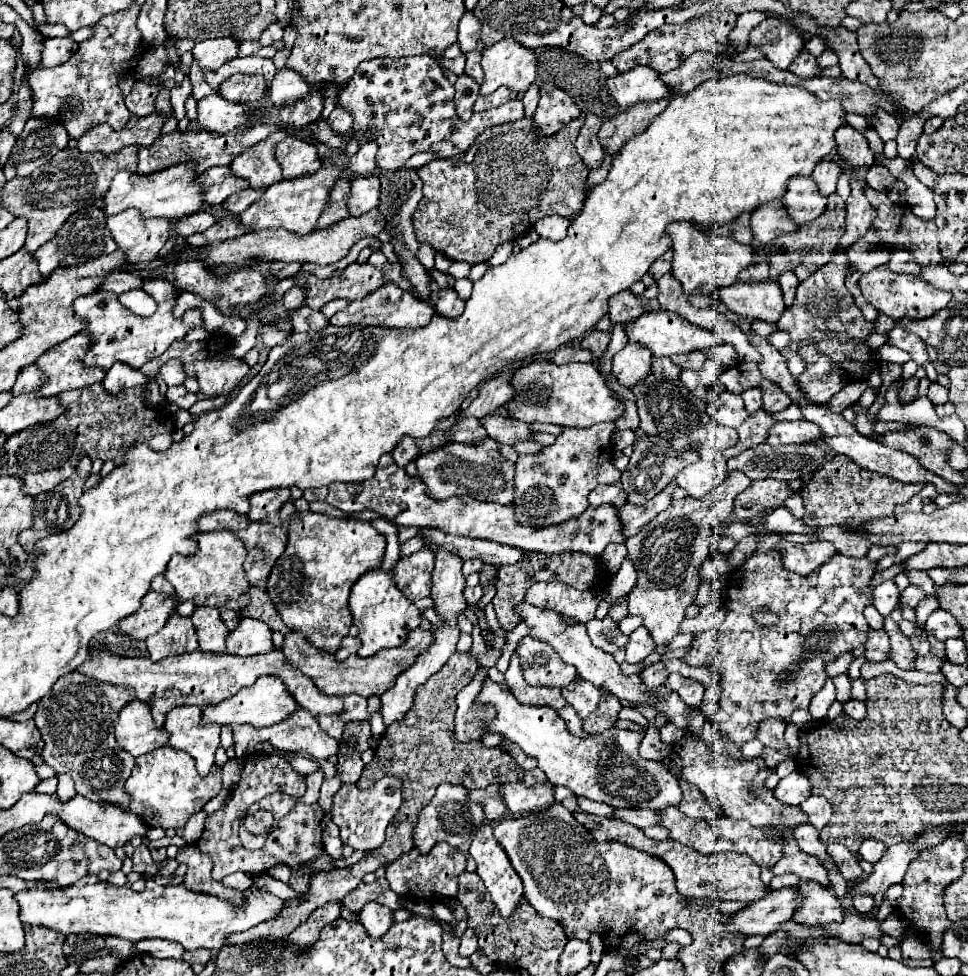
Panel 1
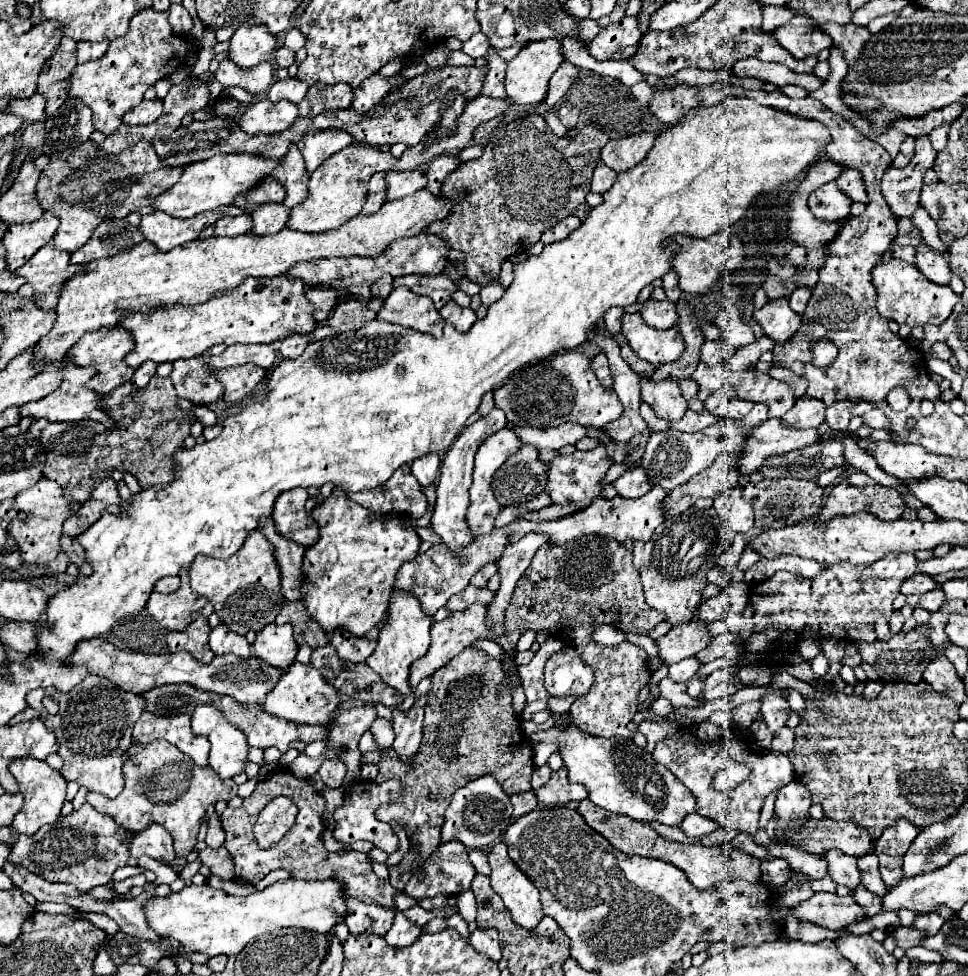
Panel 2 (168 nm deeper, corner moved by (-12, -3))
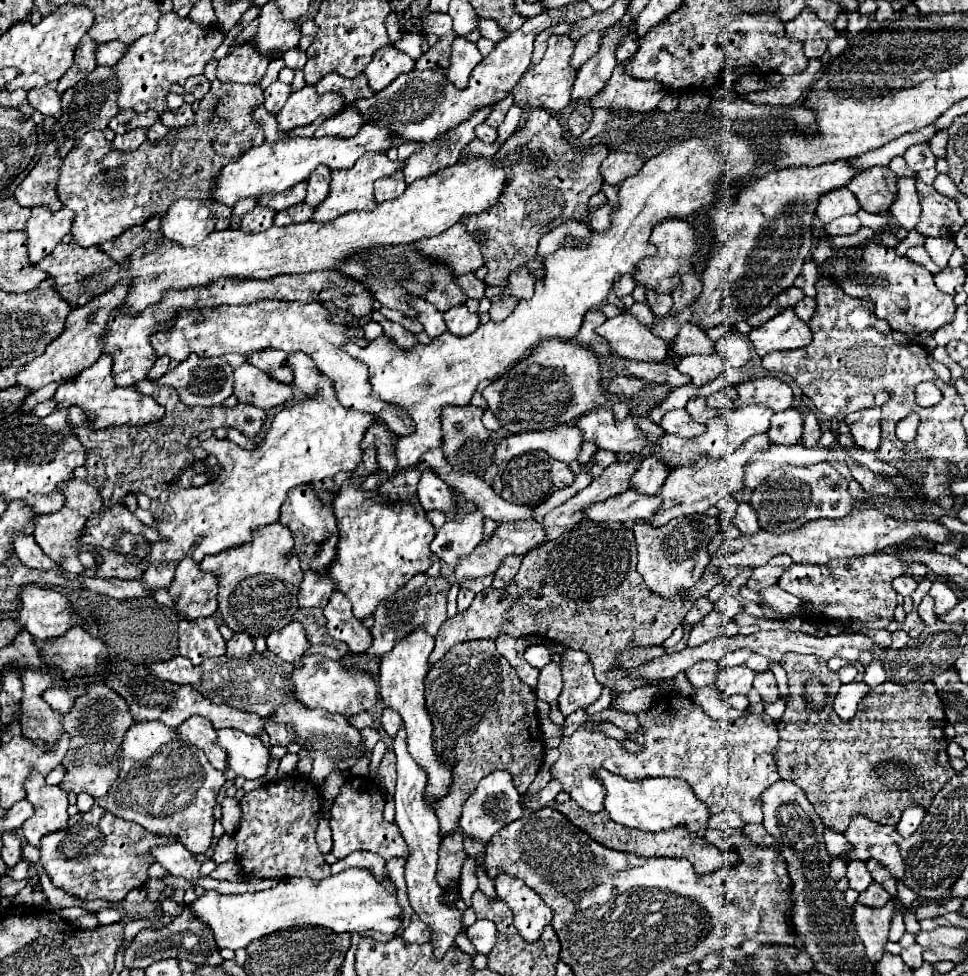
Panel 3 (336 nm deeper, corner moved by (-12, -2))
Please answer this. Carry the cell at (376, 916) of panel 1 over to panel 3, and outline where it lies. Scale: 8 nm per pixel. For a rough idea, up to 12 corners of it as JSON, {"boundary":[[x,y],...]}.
{"boundary":[[412,916],[402,938],[410,944],[430,942],[428,924]]}

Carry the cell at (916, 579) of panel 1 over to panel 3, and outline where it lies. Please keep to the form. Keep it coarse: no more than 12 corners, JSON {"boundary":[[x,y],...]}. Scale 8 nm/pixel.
{"boundary":[[898,576],[892,586],[898,594],[910,596],[918,582],[912,576]]}

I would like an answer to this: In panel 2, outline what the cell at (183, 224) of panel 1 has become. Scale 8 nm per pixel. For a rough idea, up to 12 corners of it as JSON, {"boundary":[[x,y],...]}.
{"boundary":[[248,213],[222,217],[214,223],[214,237],[236,237],[248,233]]}

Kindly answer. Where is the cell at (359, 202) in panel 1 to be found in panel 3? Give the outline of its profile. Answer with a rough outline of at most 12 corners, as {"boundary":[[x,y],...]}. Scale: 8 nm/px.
{"boundary":[[494,104],[420,146],[406,162],[406,182],[454,164]]}

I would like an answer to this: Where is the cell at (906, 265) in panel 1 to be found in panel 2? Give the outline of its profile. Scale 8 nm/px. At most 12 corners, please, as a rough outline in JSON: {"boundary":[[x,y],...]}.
{"boundary":[[926,243],[914,265],[926,279],[948,285],[948,263]]}

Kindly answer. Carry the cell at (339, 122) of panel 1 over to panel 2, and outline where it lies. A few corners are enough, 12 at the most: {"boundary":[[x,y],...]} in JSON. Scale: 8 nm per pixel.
{"boundary":[[372,75],[354,89],[352,109],[370,113],[390,91],[390,81]]}

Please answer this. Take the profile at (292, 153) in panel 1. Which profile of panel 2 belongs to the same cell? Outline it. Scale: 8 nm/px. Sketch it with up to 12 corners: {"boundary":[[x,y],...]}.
{"boundary":[[340,129],[308,133],[298,141],[306,169],[352,143]]}

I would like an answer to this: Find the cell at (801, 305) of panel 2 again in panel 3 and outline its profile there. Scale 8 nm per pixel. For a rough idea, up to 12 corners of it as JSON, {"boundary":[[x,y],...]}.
{"boundary":[[802,298],[794,306],[796,316],[808,322],[816,310],[816,300]]}

